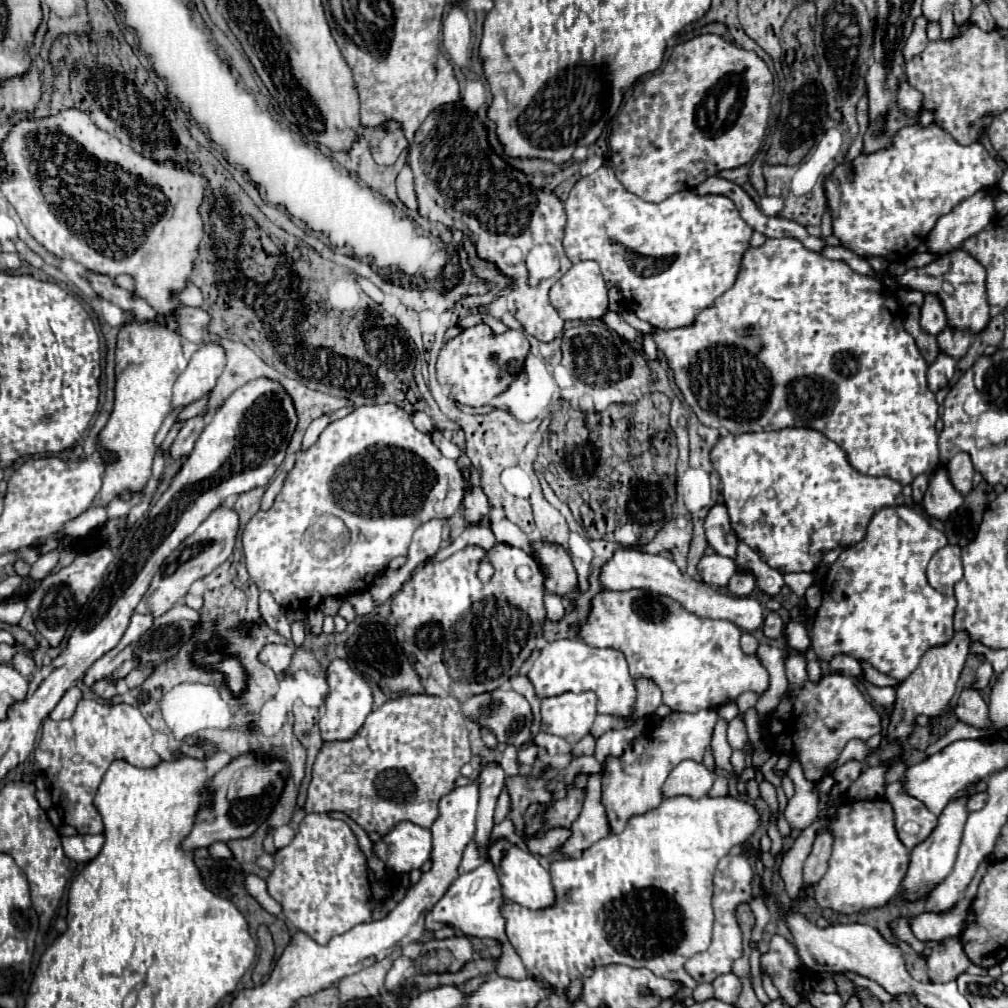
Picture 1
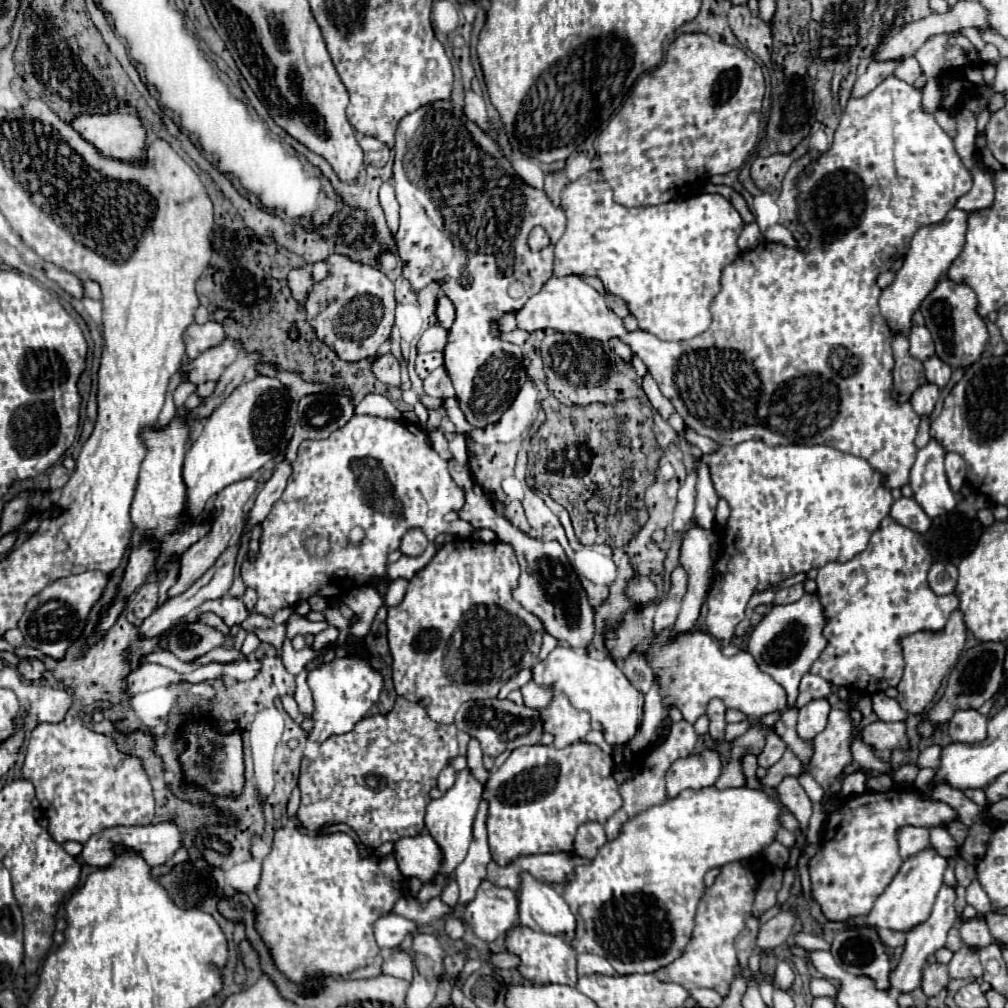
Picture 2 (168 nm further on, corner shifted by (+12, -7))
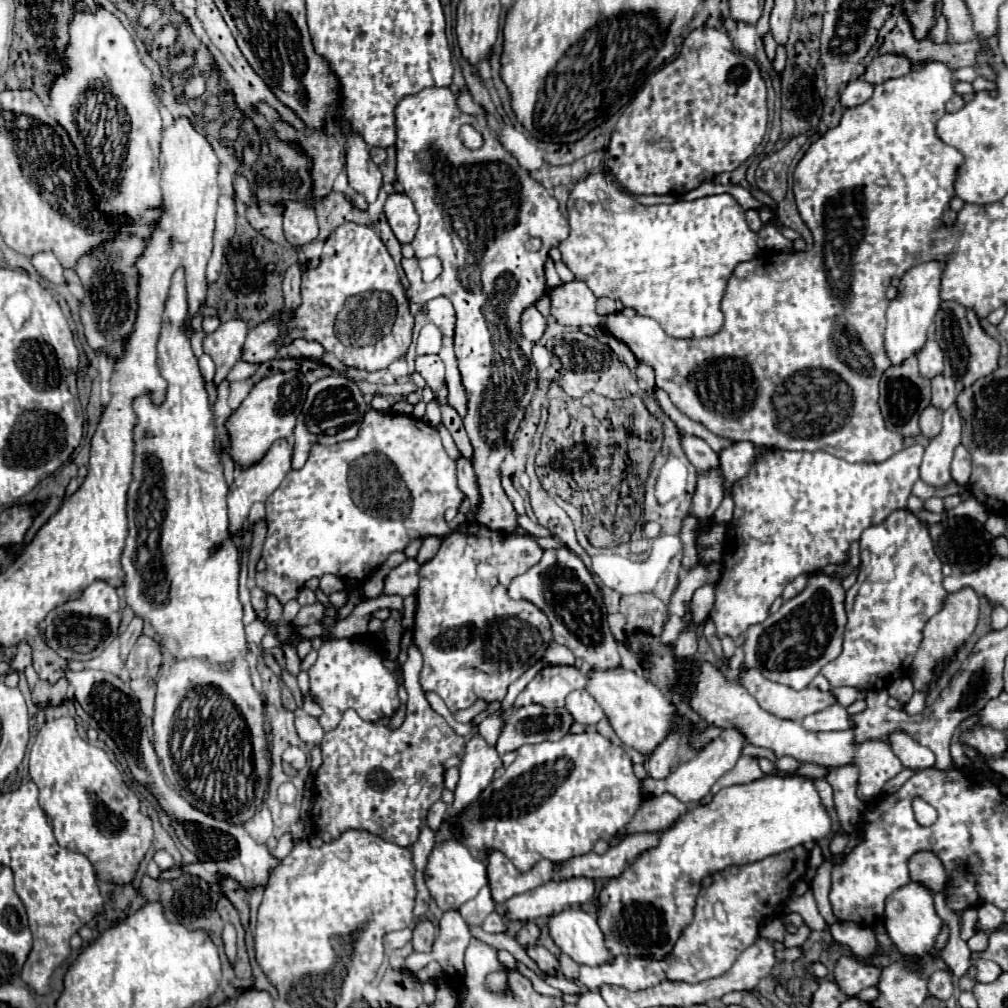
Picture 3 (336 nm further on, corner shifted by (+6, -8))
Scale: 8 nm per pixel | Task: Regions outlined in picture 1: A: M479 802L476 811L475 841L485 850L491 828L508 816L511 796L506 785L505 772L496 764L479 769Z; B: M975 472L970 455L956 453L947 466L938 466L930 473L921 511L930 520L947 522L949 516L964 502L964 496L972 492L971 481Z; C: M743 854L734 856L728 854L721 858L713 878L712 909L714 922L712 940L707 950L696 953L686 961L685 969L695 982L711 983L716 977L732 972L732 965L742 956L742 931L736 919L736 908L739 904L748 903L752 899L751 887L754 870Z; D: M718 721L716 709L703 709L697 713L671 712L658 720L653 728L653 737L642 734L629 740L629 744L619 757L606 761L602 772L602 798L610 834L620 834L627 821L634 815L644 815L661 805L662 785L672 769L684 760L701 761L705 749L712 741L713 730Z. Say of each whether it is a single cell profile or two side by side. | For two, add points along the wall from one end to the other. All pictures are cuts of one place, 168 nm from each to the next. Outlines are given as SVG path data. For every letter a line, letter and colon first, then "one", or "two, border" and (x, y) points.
A: two, border (505, 783), (501, 787), (495, 803), (493, 812), (494, 822)
B: two, border (946, 466), (945, 469), (950, 482), (964, 495)
C: one
D: one

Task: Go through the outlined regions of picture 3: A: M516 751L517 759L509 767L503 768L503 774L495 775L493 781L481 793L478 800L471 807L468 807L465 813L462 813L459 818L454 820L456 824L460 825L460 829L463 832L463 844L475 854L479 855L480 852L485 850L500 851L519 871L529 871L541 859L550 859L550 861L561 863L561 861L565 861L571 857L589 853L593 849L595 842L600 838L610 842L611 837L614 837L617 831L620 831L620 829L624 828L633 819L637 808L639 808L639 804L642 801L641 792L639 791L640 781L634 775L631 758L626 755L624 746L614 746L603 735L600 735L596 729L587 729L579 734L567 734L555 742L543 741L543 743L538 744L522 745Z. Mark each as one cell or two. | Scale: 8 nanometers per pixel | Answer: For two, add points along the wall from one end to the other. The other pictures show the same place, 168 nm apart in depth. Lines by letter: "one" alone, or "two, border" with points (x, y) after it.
A: one

